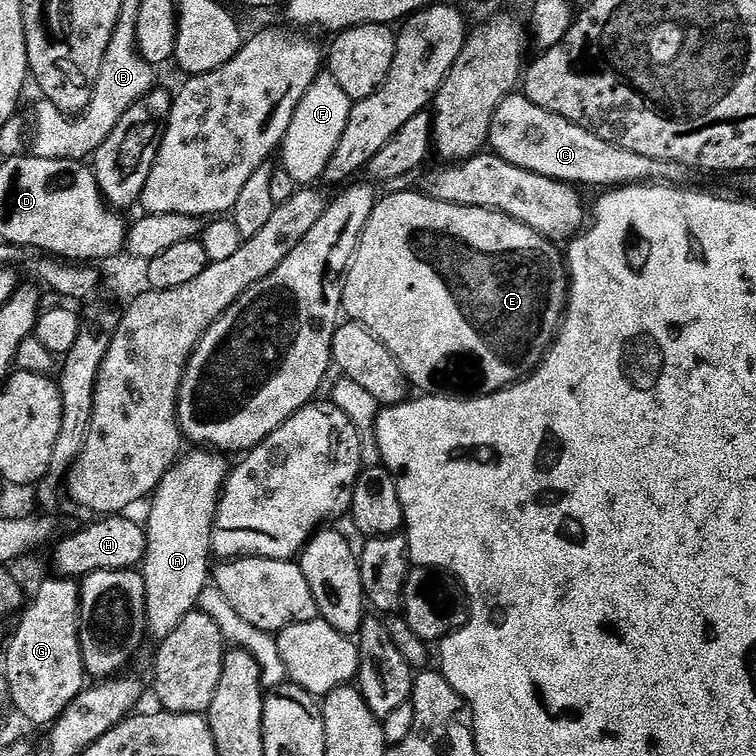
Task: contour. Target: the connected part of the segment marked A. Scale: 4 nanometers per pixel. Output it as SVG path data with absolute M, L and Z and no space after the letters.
M202 448L194 453L184 455L165 472L156 488L150 503L148 520L144 522L147 534L146 554L142 561L142 575L146 586L146 632L153 641L165 640L182 622L187 612L196 608L196 602L204 587L210 582L210 564L208 556L212 552L212 523L216 517L220 493L227 480L230 464L223 455Z

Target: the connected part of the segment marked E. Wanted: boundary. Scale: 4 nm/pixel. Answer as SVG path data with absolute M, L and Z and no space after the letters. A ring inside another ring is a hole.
M423 191L416 192L396 192L393 196L377 199L376 209L370 214L370 218L365 224L365 228L360 234L356 244L356 250L349 261L347 271L342 277L342 287L340 290L340 302L342 312L351 323L363 324L390 354L402 366L404 379L409 385L412 384L424 394L436 394L436 376L432 376L432 352L436 352L436 344L440 344L440 352L444 352L444 376L450 375L450 354L452 352L452 380L463 390L468 382L472 382L472 394L487 394L498 392L508 385L516 383L517 380L528 375L529 371L540 363L543 355L552 345L556 338L562 319L562 313L566 307L566 297L568 286L566 283L566 260L561 249L555 243L526 226L518 222L513 216L507 216L504 212L496 212L493 208L471 208L470 206L458 206L457 204L447 204L438 202L433 196L425 196ZM412 260L416 260L416 276L412 276ZM456 348L474 348L466 350L466 364L454 373L454 352Z

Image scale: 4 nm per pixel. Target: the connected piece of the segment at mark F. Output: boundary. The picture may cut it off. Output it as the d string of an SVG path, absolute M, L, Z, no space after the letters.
M327 74L317 76L304 92L280 147L280 166L290 175L295 185L310 186L316 182L314 180L319 181L323 177L335 147L346 130L353 103L346 90L342 90L342 86L338 86L338 82L334 82Z

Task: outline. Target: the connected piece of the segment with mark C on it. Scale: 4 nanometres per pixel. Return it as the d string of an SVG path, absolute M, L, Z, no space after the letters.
M513 94L505 96L500 105L494 110L494 118L492 119L492 125L490 126L490 134L488 135L488 144L491 151L495 155L500 156L506 162L510 162L514 166L518 166L522 170L530 170L534 174L542 174L546 178L554 178L560 180L563 184L570 184L573 186L581 186L585 184L588 188L596 188L595 190L607 190L613 186L623 186L633 182L667 182L677 186L684 186L689 183L688 180L691 176L694 176L693 169L689 168L687 164L682 162L674 162L673 160L659 160L658 158L646 158L642 154L634 154L634 150L622 150L622 146L614 146L610 142L606 142L602 138L598 138L598 134L590 134L590 130L582 130L582 126L578 126L574 122L570 122L566 118L562 118L558 114L554 114L550 110L542 110L542 106L534 106L534 102L530 102L523 94Z

